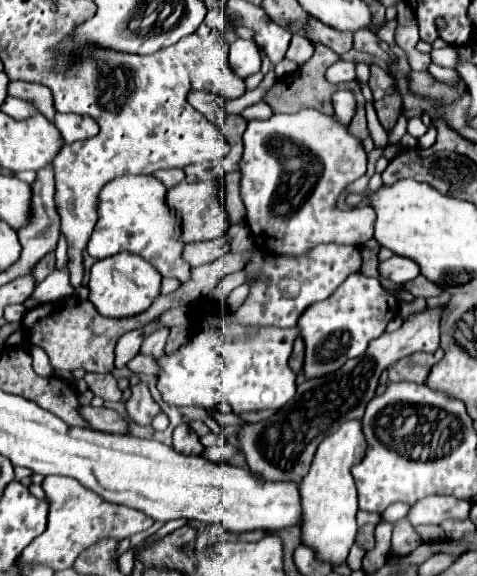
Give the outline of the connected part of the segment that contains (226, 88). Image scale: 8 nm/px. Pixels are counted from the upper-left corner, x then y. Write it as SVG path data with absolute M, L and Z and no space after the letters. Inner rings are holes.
M218 43L216 47L208 49L198 67L192 71L192 89L196 91L210 91L214 95L224 97L226 101L238 99L246 93L244 79L240 79L228 63L228 45Z

